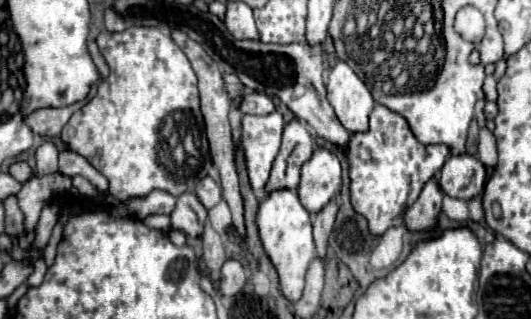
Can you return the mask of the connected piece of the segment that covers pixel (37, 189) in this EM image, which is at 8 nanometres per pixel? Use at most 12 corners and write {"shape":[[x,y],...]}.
{"shape":[[62,173],[32,177],[18,197],[26,233],[36,227],[44,201],[70,191]]}

